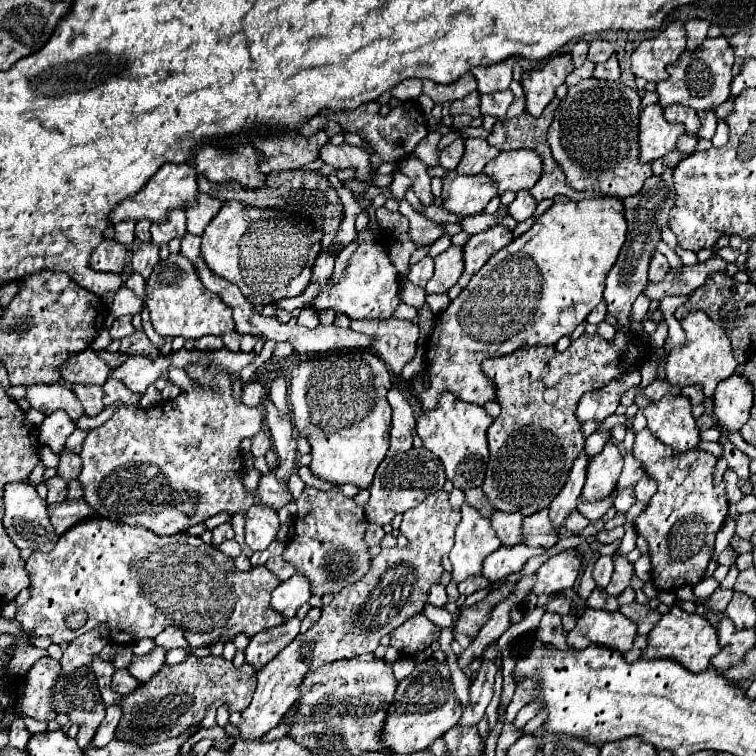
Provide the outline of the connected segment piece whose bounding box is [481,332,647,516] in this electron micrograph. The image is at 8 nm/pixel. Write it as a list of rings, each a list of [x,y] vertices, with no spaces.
[[[617,332],[615,342],[609,344],[599,334],[583,334],[573,340],[573,344],[565,352],[557,352],[553,346],[523,346],[513,354],[487,358],[483,362],[485,374],[497,386],[497,402],[501,406],[501,416],[489,428],[489,468],[483,482],[483,492],[489,502],[501,512],[521,512],[523,516],[531,516],[551,504],[551,500],[561,492],[569,468],[573,460],[581,452],[585,436],[581,432],[581,422],[575,416],[575,408],[579,398],[589,390],[599,390],[611,380],[619,378],[623,370],[617,366],[617,354],[627,358],[627,362],[637,362],[641,352],[647,352],[647,346],[633,336],[631,332]]]

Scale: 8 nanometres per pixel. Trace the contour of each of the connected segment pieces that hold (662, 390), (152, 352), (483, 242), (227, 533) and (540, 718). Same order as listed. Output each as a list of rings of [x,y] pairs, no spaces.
[[[653,380],[653,382],[645,388],[645,396],[647,396],[649,400],[661,400],[661,398],[667,396],[667,394],[679,394],[679,392],[681,392],[681,388],[671,386],[667,380]]]
[[[135,332],[131,336],[125,336],[121,340],[121,352],[127,354],[127,356],[133,356],[133,354],[141,354],[141,356],[149,356],[153,360],[153,356],[159,356],[159,350],[157,346],[151,344],[151,340],[145,336],[145,332]]]
[[[493,226],[481,234],[473,234],[471,240],[463,246],[465,250],[465,272],[459,278],[461,288],[465,288],[475,272],[481,270],[481,266],[501,248],[505,248],[513,240],[511,232],[503,226]]]
[[[225,522],[225,524],[221,524],[221,526],[217,526],[215,530],[213,530],[213,546],[219,546],[221,542],[225,542],[225,540],[231,540],[231,538],[235,538],[235,532],[233,532],[233,526],[229,524],[229,522]]]
[[[542,709],[532,720],[523,727],[523,734],[533,734],[544,723],[547,712]]]

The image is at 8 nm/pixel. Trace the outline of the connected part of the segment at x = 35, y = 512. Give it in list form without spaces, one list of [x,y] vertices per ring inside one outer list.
[[[11,482],[5,486],[5,530],[9,534],[9,538],[13,540],[13,544],[23,550],[23,548],[31,548],[31,550],[39,550],[39,552],[51,552],[53,544],[57,544],[59,536],[55,534],[51,522],[49,522],[49,514],[47,514],[47,504],[37,496],[37,490],[29,484],[29,482]]]

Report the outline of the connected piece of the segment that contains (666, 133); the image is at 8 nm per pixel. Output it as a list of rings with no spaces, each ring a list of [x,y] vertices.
[[[659,104],[643,108],[639,114],[639,160],[653,162],[669,154],[681,134],[685,134],[685,126],[667,122]]]

